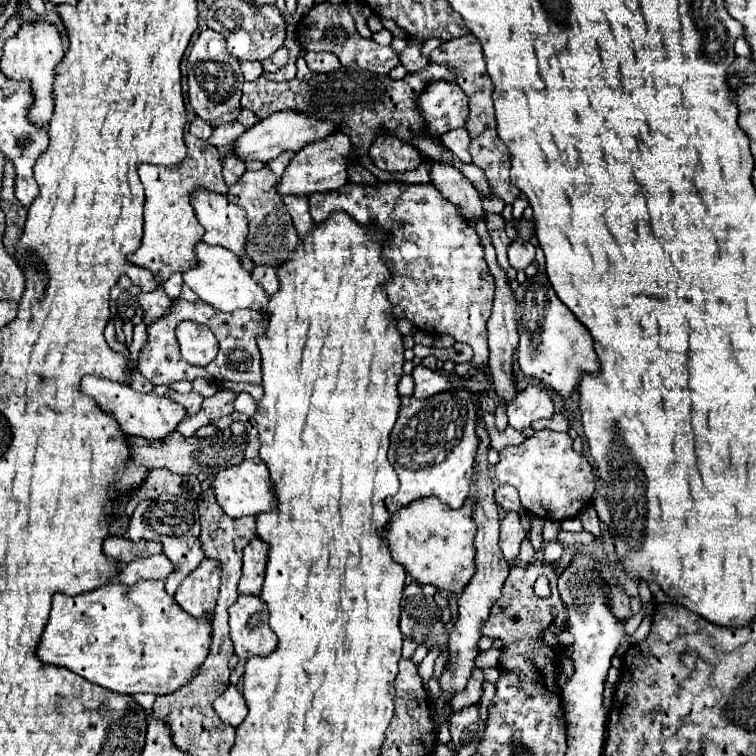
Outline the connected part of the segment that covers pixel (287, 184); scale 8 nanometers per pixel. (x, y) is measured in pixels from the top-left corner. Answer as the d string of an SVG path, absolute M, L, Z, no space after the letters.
M332 133L326 139L320 139L318 143L306 145L302 151L294 155L286 173L280 177L276 191L280 195L312 195L336 191L344 183L348 183L348 165L354 161L358 161L358 155L354 153L350 137L344 133Z

